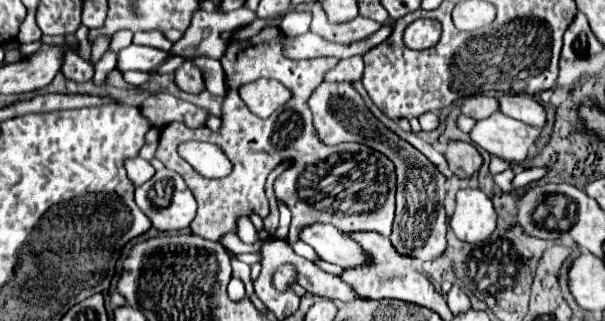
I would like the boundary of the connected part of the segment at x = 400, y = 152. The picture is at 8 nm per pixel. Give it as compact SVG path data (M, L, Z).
M323 82L315 88L309 98L309 108L313 112L313 126L317 136L327 146L337 146L341 142L363 142L365 146L385 154L397 172L397 210L391 232L393 246L411 258L435 260L447 248L447 216L443 208L445 200L445 176L437 170L437 166L421 154L415 146L401 140L393 130L383 126L371 110L365 106L363 98L351 84L329 84Z

